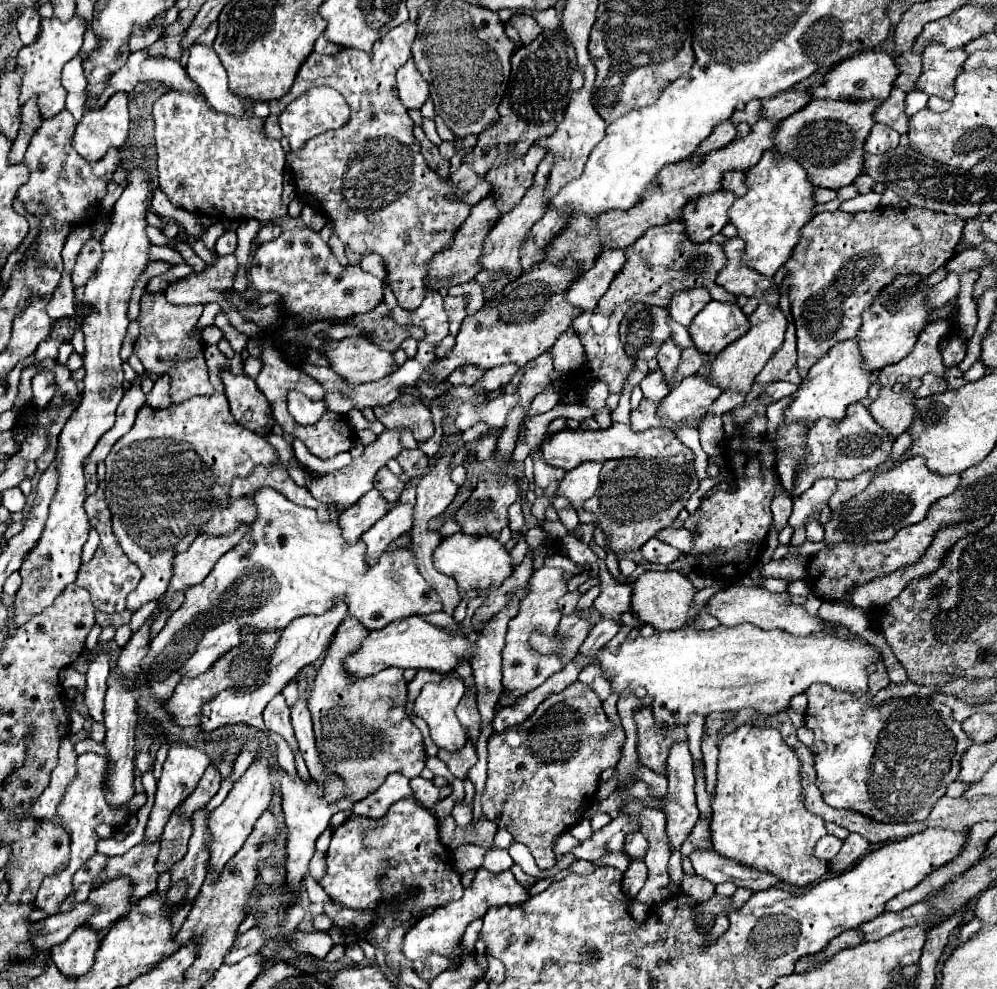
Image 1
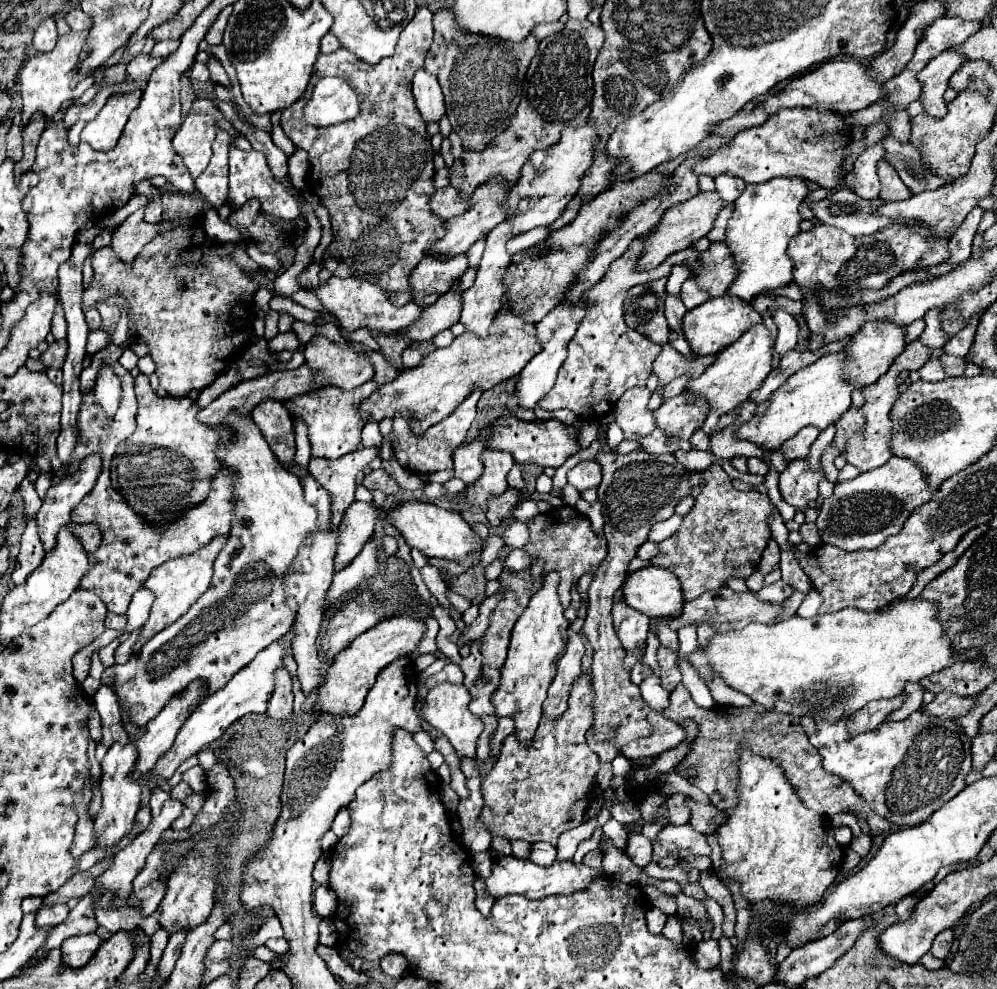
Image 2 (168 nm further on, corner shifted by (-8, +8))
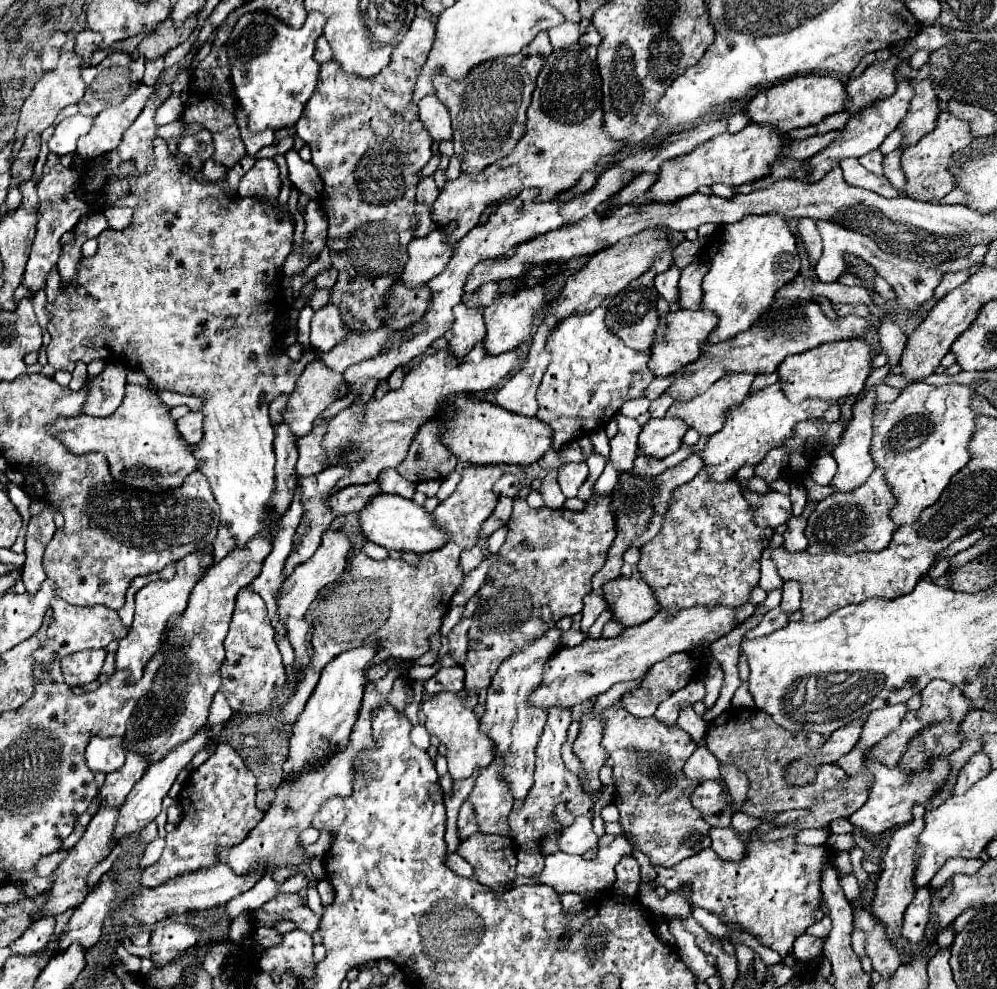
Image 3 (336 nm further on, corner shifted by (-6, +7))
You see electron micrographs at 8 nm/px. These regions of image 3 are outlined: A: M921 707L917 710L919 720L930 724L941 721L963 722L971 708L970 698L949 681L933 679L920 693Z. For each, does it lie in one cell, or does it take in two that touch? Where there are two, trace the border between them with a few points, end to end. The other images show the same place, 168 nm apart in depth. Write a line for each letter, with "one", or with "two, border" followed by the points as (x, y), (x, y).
A: one

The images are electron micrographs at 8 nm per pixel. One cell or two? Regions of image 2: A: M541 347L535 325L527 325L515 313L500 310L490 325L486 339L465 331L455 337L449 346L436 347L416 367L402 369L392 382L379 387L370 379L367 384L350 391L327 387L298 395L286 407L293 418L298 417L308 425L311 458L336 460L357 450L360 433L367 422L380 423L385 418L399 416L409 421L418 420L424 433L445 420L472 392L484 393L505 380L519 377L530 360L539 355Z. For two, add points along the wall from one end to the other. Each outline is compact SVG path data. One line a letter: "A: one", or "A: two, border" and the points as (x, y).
A: two, border (378, 387), (357, 408), (358, 415), (365, 422)

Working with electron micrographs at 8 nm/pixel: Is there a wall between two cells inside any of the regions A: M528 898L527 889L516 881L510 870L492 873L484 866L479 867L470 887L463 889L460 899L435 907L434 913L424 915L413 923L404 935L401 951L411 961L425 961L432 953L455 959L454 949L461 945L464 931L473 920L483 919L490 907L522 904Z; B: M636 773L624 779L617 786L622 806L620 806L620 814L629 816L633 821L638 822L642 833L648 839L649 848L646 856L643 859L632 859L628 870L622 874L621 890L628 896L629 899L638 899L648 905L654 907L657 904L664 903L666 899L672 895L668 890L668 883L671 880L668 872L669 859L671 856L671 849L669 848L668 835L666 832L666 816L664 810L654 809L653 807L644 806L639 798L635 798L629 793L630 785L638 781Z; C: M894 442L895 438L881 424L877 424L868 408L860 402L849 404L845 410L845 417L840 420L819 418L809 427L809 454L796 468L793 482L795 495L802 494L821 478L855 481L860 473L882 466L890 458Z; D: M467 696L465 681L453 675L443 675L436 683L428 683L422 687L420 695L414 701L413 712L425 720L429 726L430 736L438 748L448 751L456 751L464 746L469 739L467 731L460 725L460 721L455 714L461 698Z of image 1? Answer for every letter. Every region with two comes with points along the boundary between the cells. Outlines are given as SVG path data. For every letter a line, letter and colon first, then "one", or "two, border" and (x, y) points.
A: one
B: two, border (642, 859), (647, 869), (647, 878), (637, 892), (636, 897)
C: one
D: one

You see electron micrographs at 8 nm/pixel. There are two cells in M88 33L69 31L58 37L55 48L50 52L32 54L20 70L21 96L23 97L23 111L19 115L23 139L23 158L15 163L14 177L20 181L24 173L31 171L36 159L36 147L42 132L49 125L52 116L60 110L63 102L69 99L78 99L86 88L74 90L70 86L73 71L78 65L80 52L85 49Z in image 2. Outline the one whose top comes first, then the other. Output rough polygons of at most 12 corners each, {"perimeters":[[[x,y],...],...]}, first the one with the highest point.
{"perimeters":[[[69,31],[20,70],[21,127],[49,122],[86,88],[70,86],[88,33]],[[34,114],[23,127],[23,158],[15,163],[14,177],[20,181],[31,171],[36,147],[49,125],[43,114]]]}

